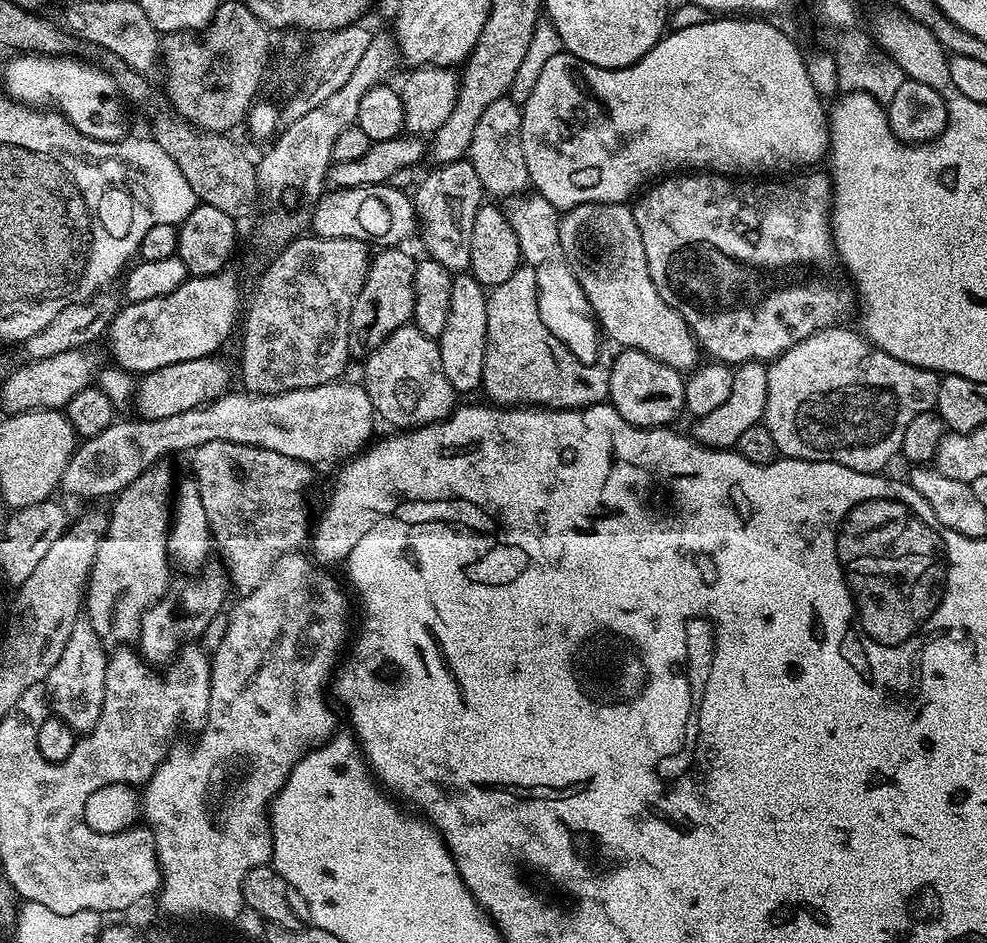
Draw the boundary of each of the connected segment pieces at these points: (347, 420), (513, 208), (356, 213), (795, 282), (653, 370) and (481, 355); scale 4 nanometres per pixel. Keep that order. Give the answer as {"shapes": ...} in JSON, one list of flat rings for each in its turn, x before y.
{"shapes":[[[332,381,278,395,232,390,200,407,164,419,113,421,101,434,87,437,77,445,63,471,61,491,86,498,110,498,136,481,167,452,186,454,212,441,256,445,311,464,351,457,371,443,376,415,363,385,344,383]],[[538,194,528,195,511,197,505,205,505,215,515,232,515,237,518,238,521,259,535,270,539,317,551,333,561,337,563,335,561,314,578,316,584,310,586,312,588,306,581,299,583,292,580,284,562,250,561,239,558,236,559,209]],[[387,184,354,186,328,190,316,204,310,216,310,228,322,238,350,238,371,242,376,246,394,248,403,245,403,240,415,237,418,232,416,205,413,197,403,188,392,188]],[[700,170,695,174,672,174,653,183,635,201,632,208,634,222,638,222,638,234,642,234,642,250,646,250,646,266,650,270,650,278,658,294,662,294,662,298,669,306,678,309,684,315,686,326,690,326,696,343,707,355,708,352,712,355,709,357,713,361,737,366,750,363,752,360,763,362,777,360,783,352,790,350,798,342,810,338,815,332,847,321,844,319,851,314,852,307,857,307,858,293,844,265,840,263,840,258,836,254,836,246,832,242,832,217,830,215,832,183,829,177,825,173,823,176,822,173,816,172,809,178,808,184,804,180,784,179,788,178,772,178,769,179,772,180,769,184,751,184,748,181,751,179,733,178,731,175,717,174,711,170]],[[633,348,617,351,616,361,611,361,608,369,608,400,613,408,618,410,622,418,635,428,663,428,673,423,679,412,685,411,684,407,684,382,685,377,674,371,670,366,650,358,650,354,642,354]],[[456,274,450,286,450,314,446,318,446,330,438,338,442,354,442,374,446,374,450,386,454,386,457,394,472,392,484,383,484,367,486,366,486,295,485,285,477,282,471,274]]]}

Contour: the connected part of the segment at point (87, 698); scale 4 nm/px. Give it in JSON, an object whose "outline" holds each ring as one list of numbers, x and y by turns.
{"outline":[[86,618,77,619,70,639,58,658,57,665,45,676,44,687,51,702,51,713,65,721,78,734,93,728,105,701,105,666,107,653,91,623]]}

